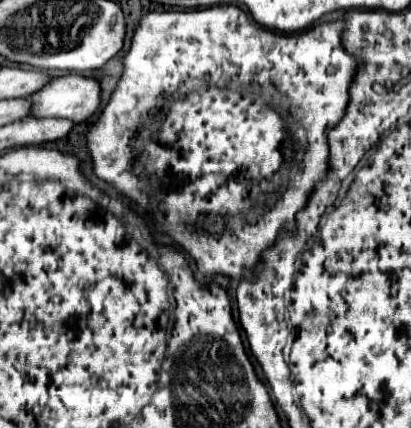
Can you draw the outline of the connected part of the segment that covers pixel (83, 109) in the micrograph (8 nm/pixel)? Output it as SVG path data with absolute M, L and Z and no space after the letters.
M69 74L55 78L31 98L37 118L69 118L81 124L101 108L101 84L95 78Z

